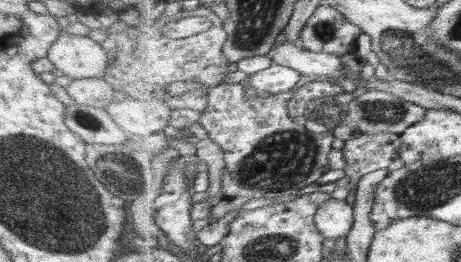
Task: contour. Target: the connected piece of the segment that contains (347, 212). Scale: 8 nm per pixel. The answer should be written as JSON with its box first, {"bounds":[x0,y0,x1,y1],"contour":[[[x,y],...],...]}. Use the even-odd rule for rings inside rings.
{"bounds":[315,198,354,238],"contour":[[[334,198],[325,201],[315,213],[315,224],[325,238],[346,237],[354,223],[352,204]]]}

